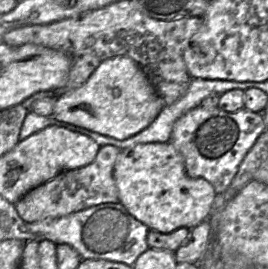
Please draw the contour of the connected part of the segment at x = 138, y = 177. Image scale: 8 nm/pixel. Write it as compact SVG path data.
M170 142L143 143L120 150L113 176L119 202L150 230L171 233L179 228L193 229L214 210L213 186L203 178L187 175L182 157Z

